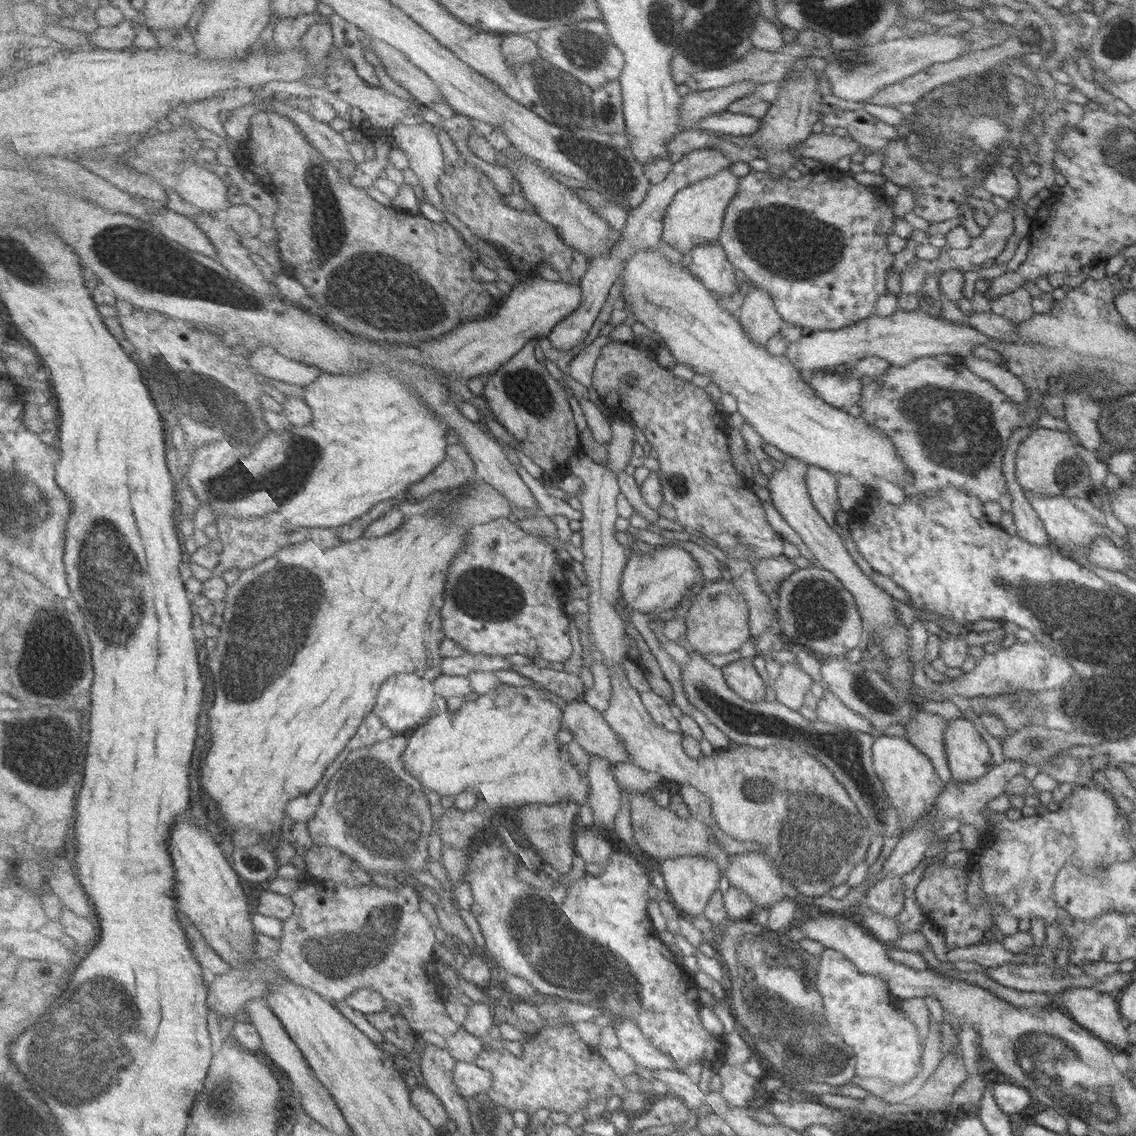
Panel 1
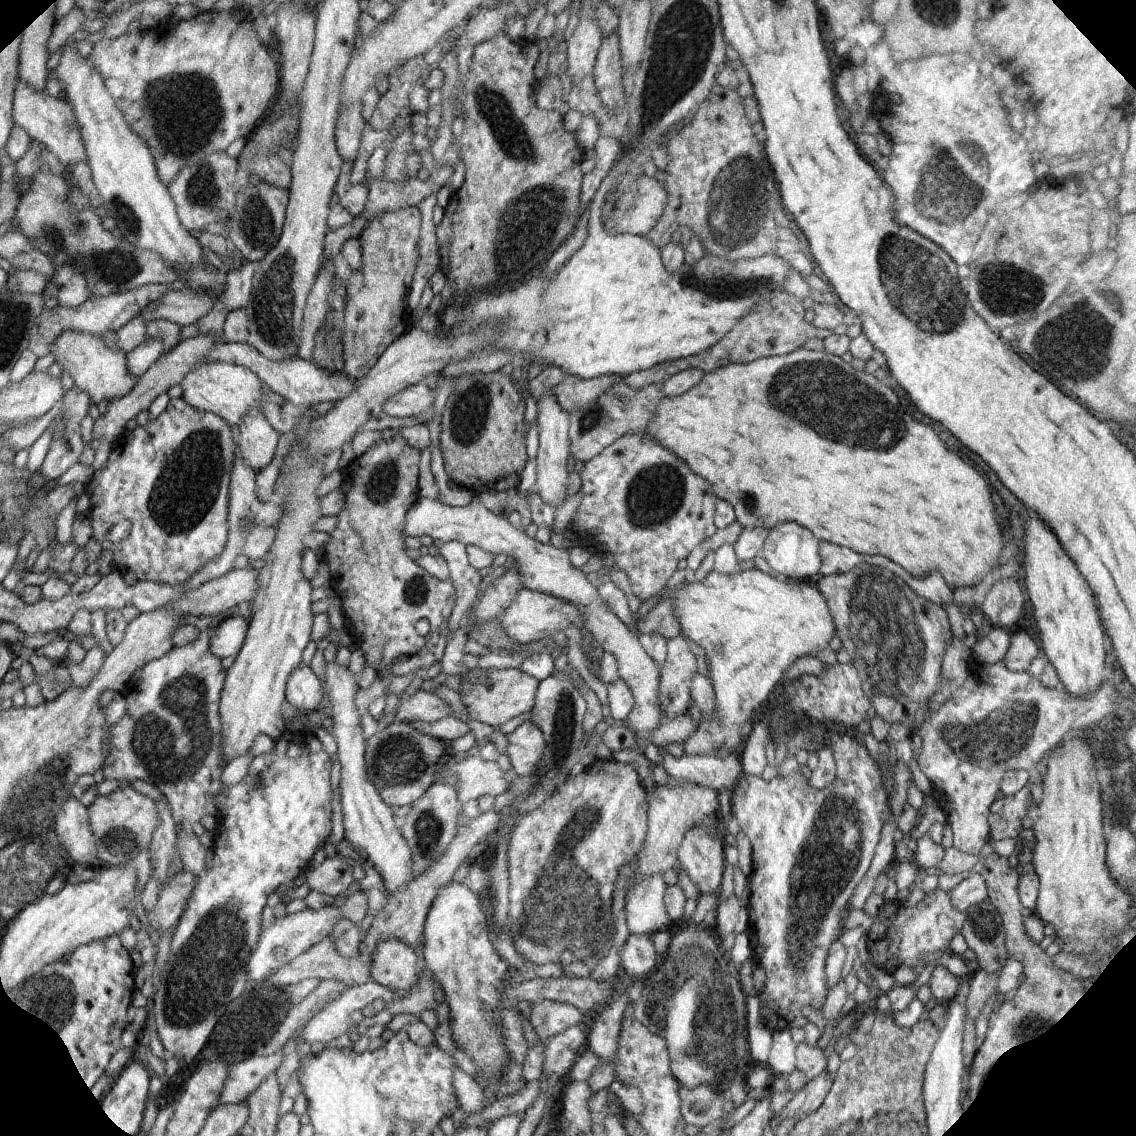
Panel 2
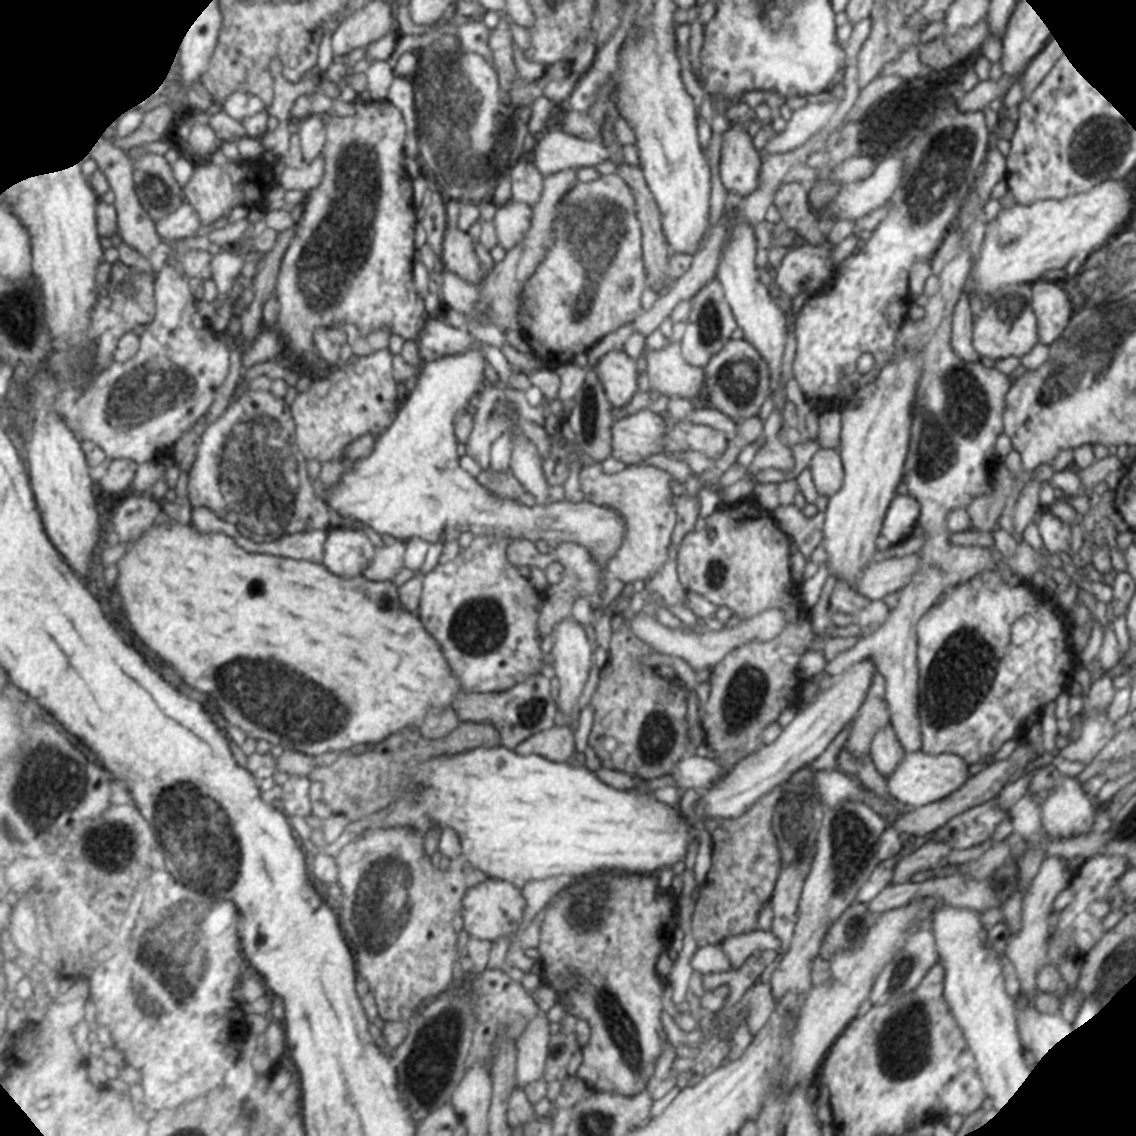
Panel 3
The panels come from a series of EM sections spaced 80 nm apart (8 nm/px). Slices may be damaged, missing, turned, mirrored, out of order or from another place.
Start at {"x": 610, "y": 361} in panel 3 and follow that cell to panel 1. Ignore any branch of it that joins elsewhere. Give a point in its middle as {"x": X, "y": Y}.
{"x": 742, "y": 678}

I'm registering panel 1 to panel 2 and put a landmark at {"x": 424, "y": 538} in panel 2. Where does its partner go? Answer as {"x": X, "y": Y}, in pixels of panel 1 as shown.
{"x": 637, "y": 452}

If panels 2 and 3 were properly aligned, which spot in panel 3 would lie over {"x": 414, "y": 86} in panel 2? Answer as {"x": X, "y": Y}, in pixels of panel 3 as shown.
{"x": 697, "y": 1062}

